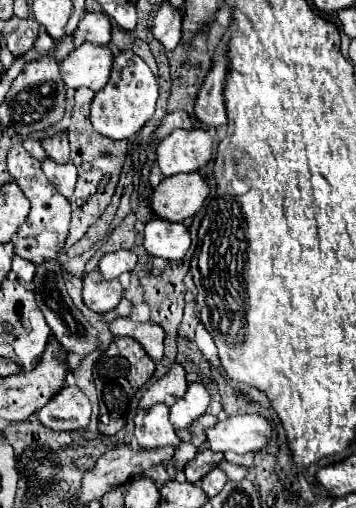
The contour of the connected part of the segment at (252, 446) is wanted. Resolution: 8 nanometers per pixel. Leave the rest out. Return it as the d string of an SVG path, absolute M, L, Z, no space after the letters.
M245 414L227 420L219 420L207 430L207 444L213 452L257 452L265 448L273 438L269 420L261 414Z

